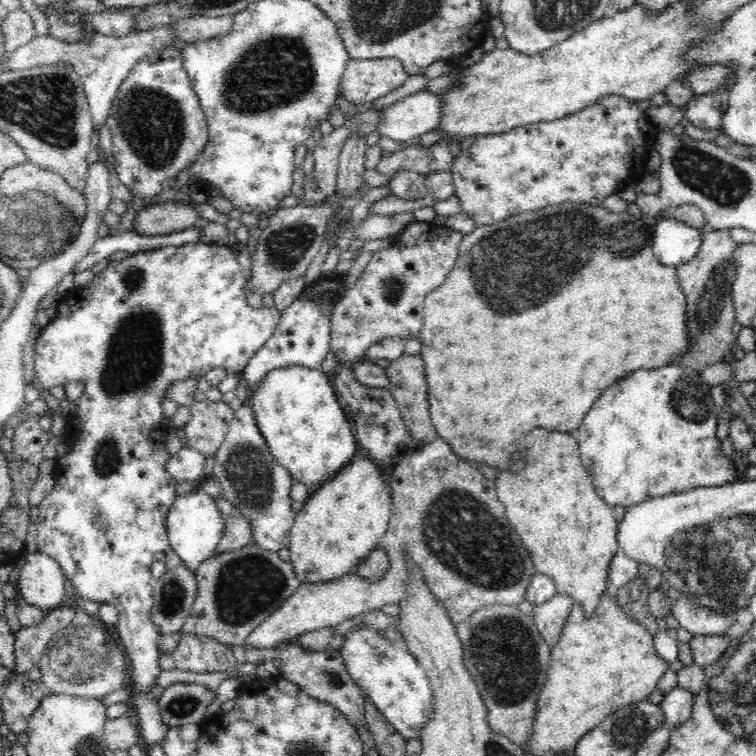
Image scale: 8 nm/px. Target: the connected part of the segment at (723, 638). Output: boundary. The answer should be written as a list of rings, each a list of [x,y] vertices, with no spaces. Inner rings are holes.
[[[726,633],[706,636],[693,635],[689,645],[694,663],[703,668],[718,663],[728,648],[730,640]]]

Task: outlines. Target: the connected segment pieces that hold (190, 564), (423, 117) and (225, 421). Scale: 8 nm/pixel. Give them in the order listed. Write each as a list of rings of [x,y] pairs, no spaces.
[[[197,488],[184,496],[176,497],[168,511],[166,526],[171,549],[180,556],[186,568],[196,574],[198,566],[215,552],[221,541],[225,522],[213,497]]]
[[[423,89],[383,108],[377,131],[382,138],[392,138],[401,143],[436,129],[440,119],[441,98]]]
[[[194,401],[189,410],[192,417],[181,431],[184,446],[201,452],[206,460],[214,457],[225,441],[233,410],[223,401]]]

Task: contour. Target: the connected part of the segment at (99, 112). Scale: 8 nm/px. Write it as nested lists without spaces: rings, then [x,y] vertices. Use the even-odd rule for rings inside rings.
[[[170,24],[154,26],[154,28],[148,28],[148,30],[140,30],[140,32],[130,32],[123,37],[96,33],[89,38],[89,41],[82,41],[81,43],[64,42],[49,34],[36,36],[28,44],[24,44],[24,46],[12,52],[3,64],[2,72],[28,70],[28,68],[34,68],[34,66],[54,65],[58,61],[69,62],[77,70],[79,78],[84,84],[93,125],[99,131],[104,124],[107,124],[112,100],[118,94],[119,86],[125,78],[128,78],[134,65],[153,52],[172,48],[171,44],[176,40],[176,33]]]

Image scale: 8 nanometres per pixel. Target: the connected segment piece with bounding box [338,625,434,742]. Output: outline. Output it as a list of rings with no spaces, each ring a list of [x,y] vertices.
[[[362,625],[344,635],[345,642],[338,652],[355,684],[407,742],[419,739],[434,712],[434,692],[426,671],[407,647],[396,648],[374,629]]]

